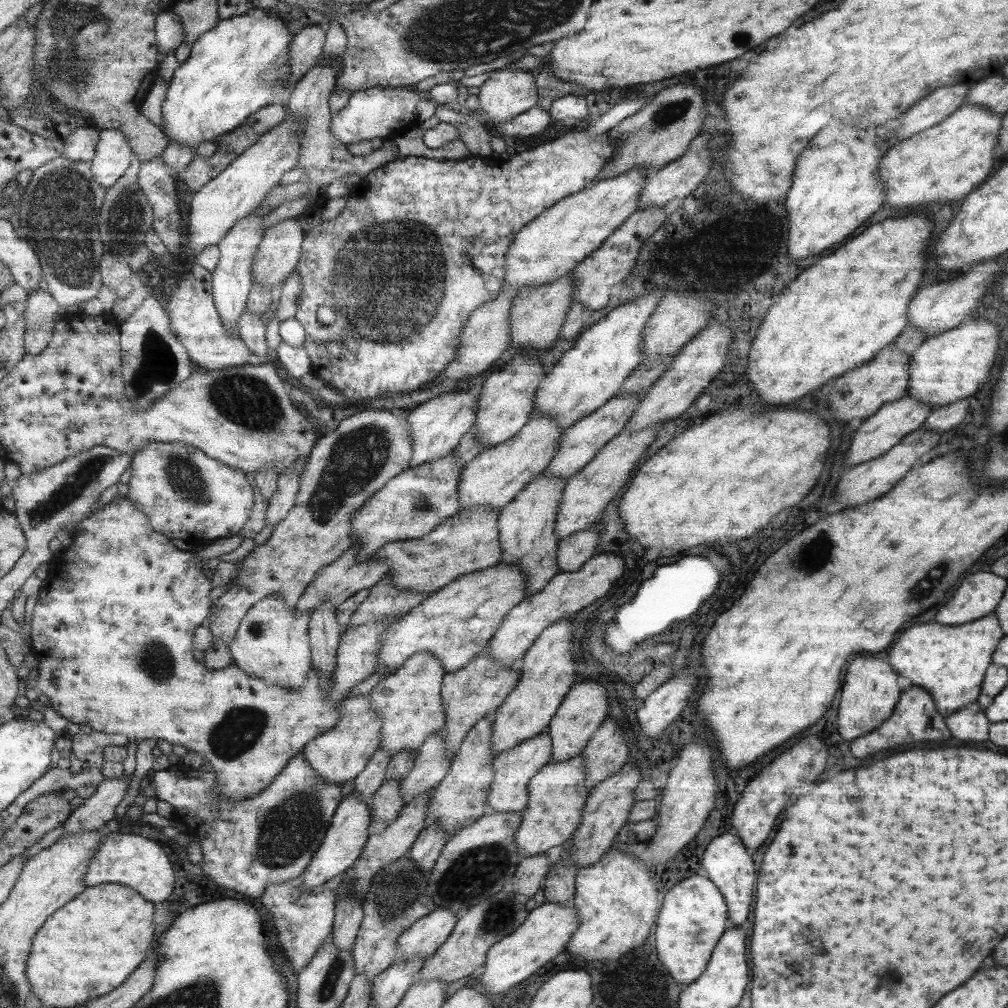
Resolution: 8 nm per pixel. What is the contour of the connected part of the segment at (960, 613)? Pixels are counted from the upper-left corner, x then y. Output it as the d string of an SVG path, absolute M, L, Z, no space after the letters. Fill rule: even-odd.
M976 572L960 584L954 598L938 612L936 620L954 626L987 617L998 609L1006 590L1006 578L992 572Z

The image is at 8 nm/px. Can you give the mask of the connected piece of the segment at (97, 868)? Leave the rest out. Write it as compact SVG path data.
M112 829L100 843L100 849L88 873L87 883L90 887L104 883L124 884L136 891L140 890L139 893L144 894L148 902L164 902L172 894L174 880L176 878L172 864L155 841L134 834L121 834Z

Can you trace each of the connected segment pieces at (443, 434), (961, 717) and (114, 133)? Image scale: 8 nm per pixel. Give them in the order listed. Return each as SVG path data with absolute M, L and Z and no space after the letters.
M449 390L434 399L430 399L413 410L406 412L408 426L412 430L412 442L415 443L415 456L412 456L411 467L427 462L438 461L447 457L460 444L460 439L476 422L479 416L478 398L468 390Z
M971 703L963 706L954 714L946 718L951 735L958 740L971 740L972 742L984 742L989 739L990 720L980 704Z
M117 129L102 130L98 156L94 162L94 176L108 189L118 184L126 172L134 153L125 135Z

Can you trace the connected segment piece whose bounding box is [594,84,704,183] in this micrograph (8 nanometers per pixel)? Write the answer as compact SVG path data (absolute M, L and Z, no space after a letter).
M672 86L656 94L654 100L650 100L646 108L642 108L632 117L626 118L620 124L608 131L610 138L615 139L615 150L611 158L610 169L599 173L595 182L600 182L606 178L614 178L618 174L627 173L628 170L644 168L649 172L660 170L668 162L674 162L680 158L680 154L686 152L694 136L698 136L700 126L702 126L702 106L704 106L704 96L698 88L694 86Z

